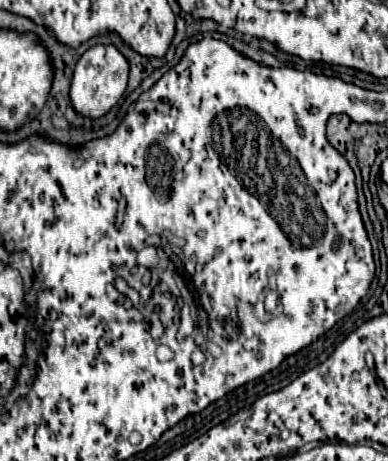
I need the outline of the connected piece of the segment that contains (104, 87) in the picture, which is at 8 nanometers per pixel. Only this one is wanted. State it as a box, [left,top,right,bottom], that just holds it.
[70,44,130,118]

